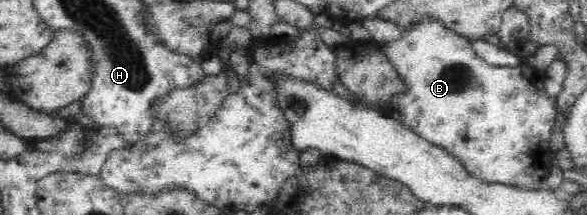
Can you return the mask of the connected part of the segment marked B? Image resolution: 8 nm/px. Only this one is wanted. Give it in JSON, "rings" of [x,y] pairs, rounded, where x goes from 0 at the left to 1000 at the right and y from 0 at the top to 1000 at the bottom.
{"rings":[[[724,88],[688,135],[680,181],[649,200],[664,302],[688,367],[690,423],[663,488],[681,526],[678,567],[719,647],[765,707],[796,795],[830,856],[850,851],[894,884],[920,884],[940,786],[939,609],[949,567],[949,460],[935,451],[930,335],[901,307],[842,307],[809,251],[797,177],[768,144],[748,93]]]}

